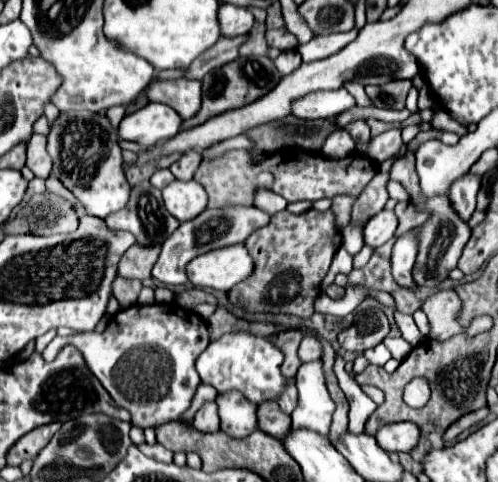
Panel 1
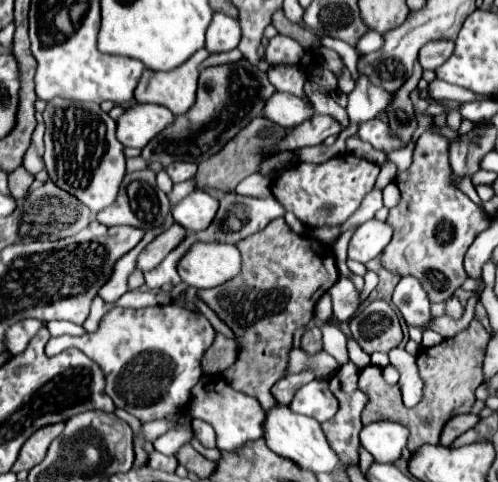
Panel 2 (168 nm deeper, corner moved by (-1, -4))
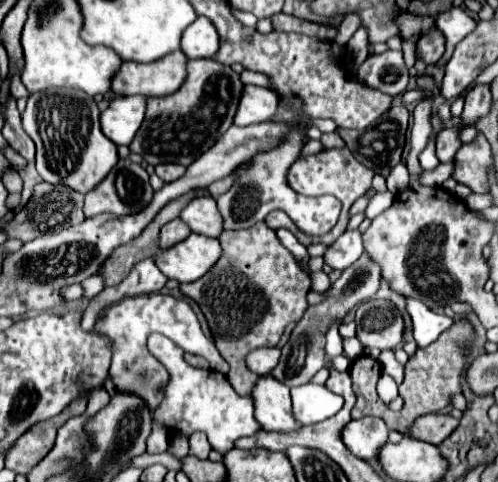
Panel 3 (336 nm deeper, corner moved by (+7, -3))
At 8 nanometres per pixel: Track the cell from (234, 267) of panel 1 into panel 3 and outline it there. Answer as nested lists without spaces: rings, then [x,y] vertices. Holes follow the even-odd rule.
[[[192,233],[176,247],[160,251],[154,261],[168,279],[176,279],[178,283],[192,283],[204,277],[204,273],[216,265],[220,253],[222,247],[218,239]]]

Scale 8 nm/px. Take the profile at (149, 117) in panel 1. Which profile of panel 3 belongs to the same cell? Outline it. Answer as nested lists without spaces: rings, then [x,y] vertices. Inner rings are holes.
[[[144,95],[112,99],[108,109],[100,115],[104,135],[116,145],[130,145],[144,121],[146,101],[148,99]]]

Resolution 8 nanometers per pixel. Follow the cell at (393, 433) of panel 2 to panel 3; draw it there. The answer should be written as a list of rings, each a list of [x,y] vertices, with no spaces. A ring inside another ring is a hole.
[[[364,417],[350,421],[342,429],[344,445],[360,459],[376,459],[380,449],[388,443],[388,425],[378,417]]]

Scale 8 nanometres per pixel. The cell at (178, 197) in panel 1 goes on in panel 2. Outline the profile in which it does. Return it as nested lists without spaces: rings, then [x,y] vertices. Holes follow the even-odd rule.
[[[194,190],[174,208],[174,220],[188,232],[202,232],[212,224],[216,212],[218,200],[204,190]]]

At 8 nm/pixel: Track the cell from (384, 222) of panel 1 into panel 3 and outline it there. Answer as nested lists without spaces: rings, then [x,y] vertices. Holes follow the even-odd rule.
[[[354,229],[354,231],[344,231],[324,253],[324,261],[332,269],[348,269],[354,265],[360,255],[364,253],[364,235]]]

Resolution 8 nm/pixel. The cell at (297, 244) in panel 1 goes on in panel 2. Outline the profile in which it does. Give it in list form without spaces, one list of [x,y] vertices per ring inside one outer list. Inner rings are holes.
[[[276,218],[264,230],[236,242],[236,248],[242,254],[240,274],[220,286],[198,290],[198,296],[236,336],[238,358],[224,372],[228,384],[258,398],[262,408],[270,410],[276,406],[270,388],[286,374],[294,330],[312,320],[318,298],[338,280],[336,258],[328,244],[294,234],[284,218]]]

